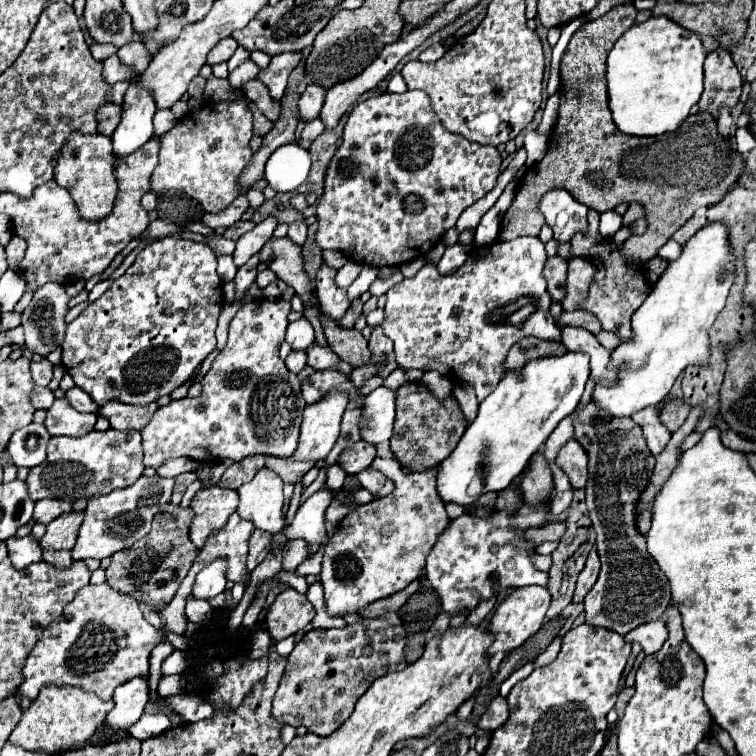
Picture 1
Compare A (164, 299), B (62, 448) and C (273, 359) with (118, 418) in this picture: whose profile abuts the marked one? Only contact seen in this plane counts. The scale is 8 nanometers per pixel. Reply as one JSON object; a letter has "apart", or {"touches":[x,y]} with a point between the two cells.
{"A":{"touches":[127,403]},"B":{"touches":[125,429]},"C":{"touches":[150,419]}}

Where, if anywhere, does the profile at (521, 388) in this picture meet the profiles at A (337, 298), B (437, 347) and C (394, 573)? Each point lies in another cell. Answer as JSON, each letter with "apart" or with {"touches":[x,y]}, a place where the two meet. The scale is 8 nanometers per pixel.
{"A":"apart","B":{"touches":[493,390]},"C":{"touches":[435,487]}}

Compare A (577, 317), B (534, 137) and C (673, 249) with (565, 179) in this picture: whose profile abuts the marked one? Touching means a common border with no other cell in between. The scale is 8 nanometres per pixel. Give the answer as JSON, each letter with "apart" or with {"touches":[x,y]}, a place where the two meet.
{"A":"apart","B":{"touches":[544,155]},"C":{"touches":[663,246]}}

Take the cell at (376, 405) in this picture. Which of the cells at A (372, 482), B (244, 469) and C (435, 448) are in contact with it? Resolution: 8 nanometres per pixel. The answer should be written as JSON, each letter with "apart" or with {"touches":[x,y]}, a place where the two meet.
{"A":"apart","B":"apart","C":{"touches":[394,415]}}

